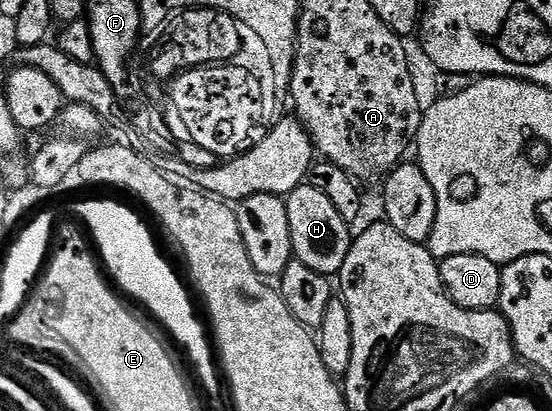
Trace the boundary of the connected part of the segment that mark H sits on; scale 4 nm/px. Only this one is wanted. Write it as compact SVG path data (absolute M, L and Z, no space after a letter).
M305 184L294 188L294 192L287 194L286 201L295 261L306 264L306 268L314 268L314 272L325 276L339 275L352 247L353 234L349 230L349 223L338 216L338 208L330 204L324 193L318 192L318 188L313 186Z

